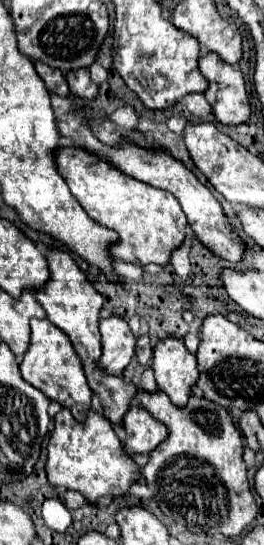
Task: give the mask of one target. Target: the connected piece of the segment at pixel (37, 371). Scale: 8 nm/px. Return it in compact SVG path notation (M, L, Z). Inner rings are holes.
M48 318L32 320L30 326L32 326L30 348L20 362L22 378L28 384L32 384L34 388L38 388L40 392L44 392L50 400L62 404L62 408L68 408L78 422L84 422L86 414L90 410L92 390L86 382L86 376L82 372L82 362L76 356L68 336L62 330L58 330L54 324L50 324Z

